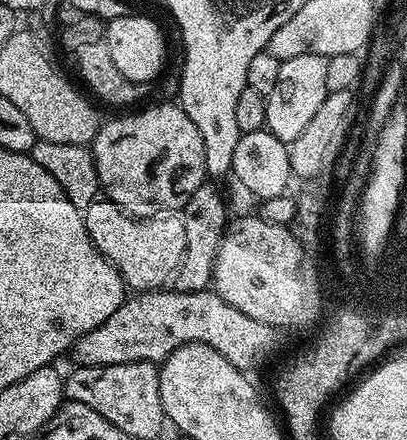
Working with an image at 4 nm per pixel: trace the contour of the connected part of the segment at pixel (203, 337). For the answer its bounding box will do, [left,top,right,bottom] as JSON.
[71,289,278,373]

